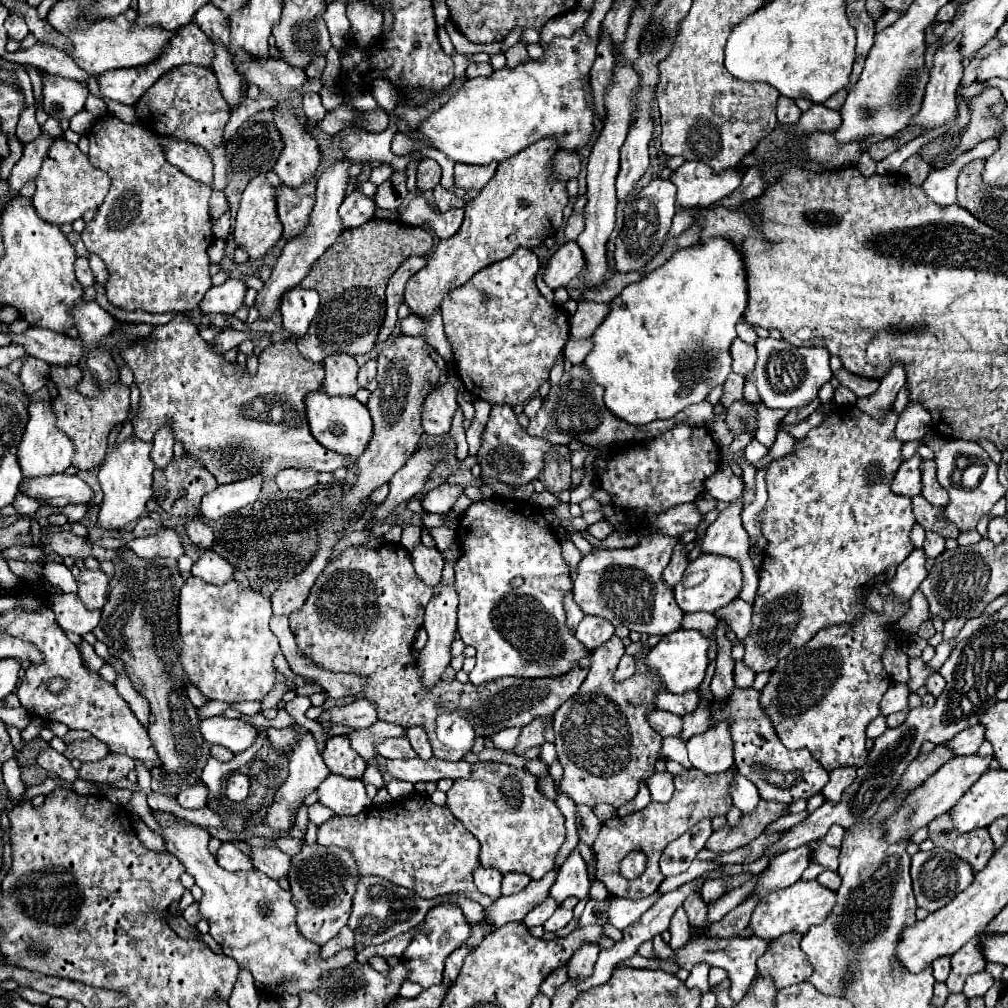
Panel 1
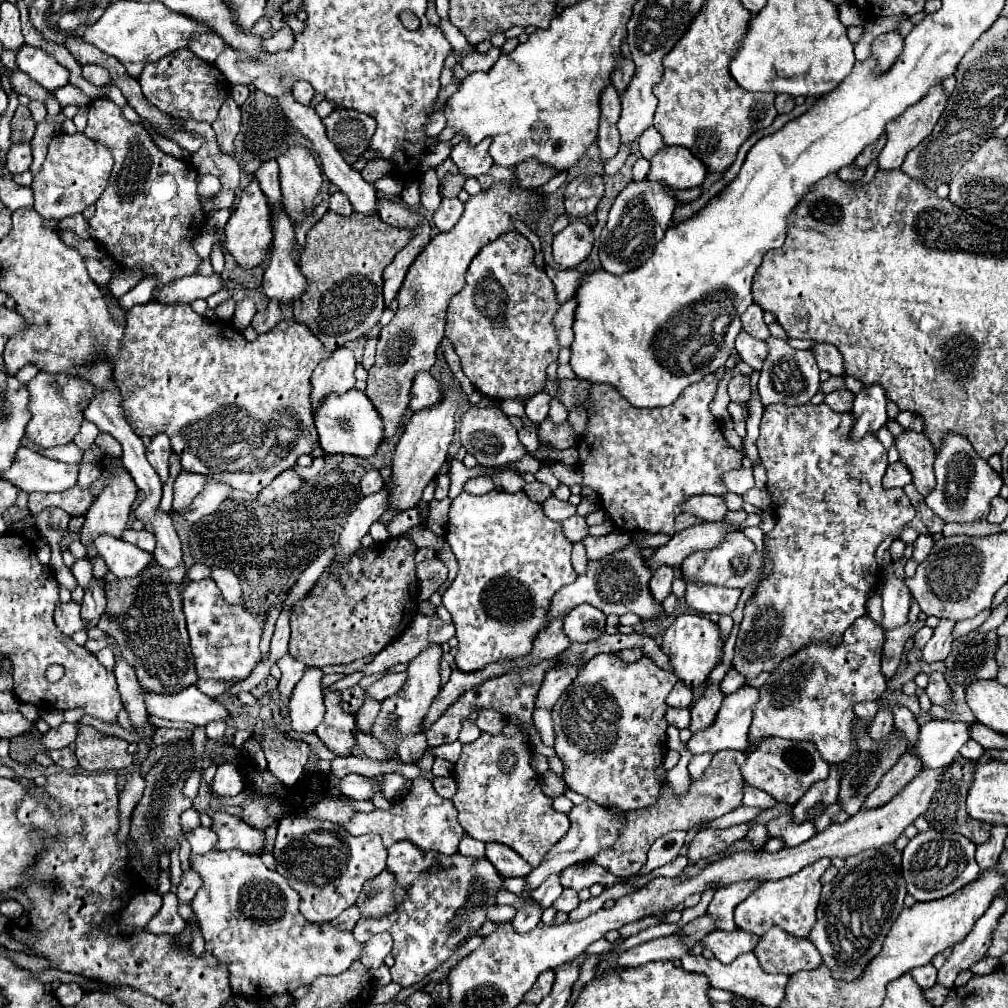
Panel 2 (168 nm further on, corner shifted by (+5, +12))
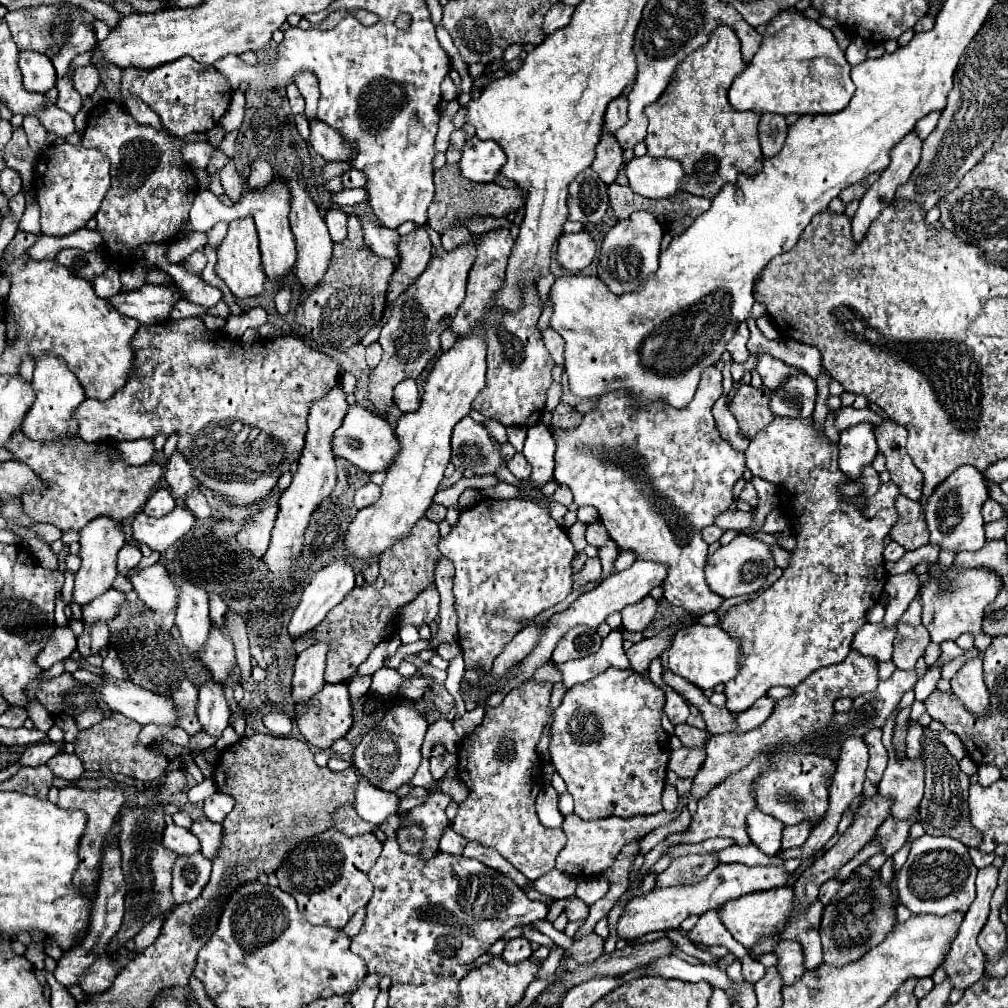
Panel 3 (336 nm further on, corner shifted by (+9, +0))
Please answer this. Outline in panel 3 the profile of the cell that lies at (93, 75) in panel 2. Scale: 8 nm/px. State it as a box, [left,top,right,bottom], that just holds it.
[72,64,98,98]

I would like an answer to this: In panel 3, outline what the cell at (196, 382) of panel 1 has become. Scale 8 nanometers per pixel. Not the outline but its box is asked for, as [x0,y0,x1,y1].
[74,318,340,506]

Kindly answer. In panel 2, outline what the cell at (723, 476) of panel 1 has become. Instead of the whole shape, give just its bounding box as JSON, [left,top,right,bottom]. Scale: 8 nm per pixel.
[722,468,754,496]

